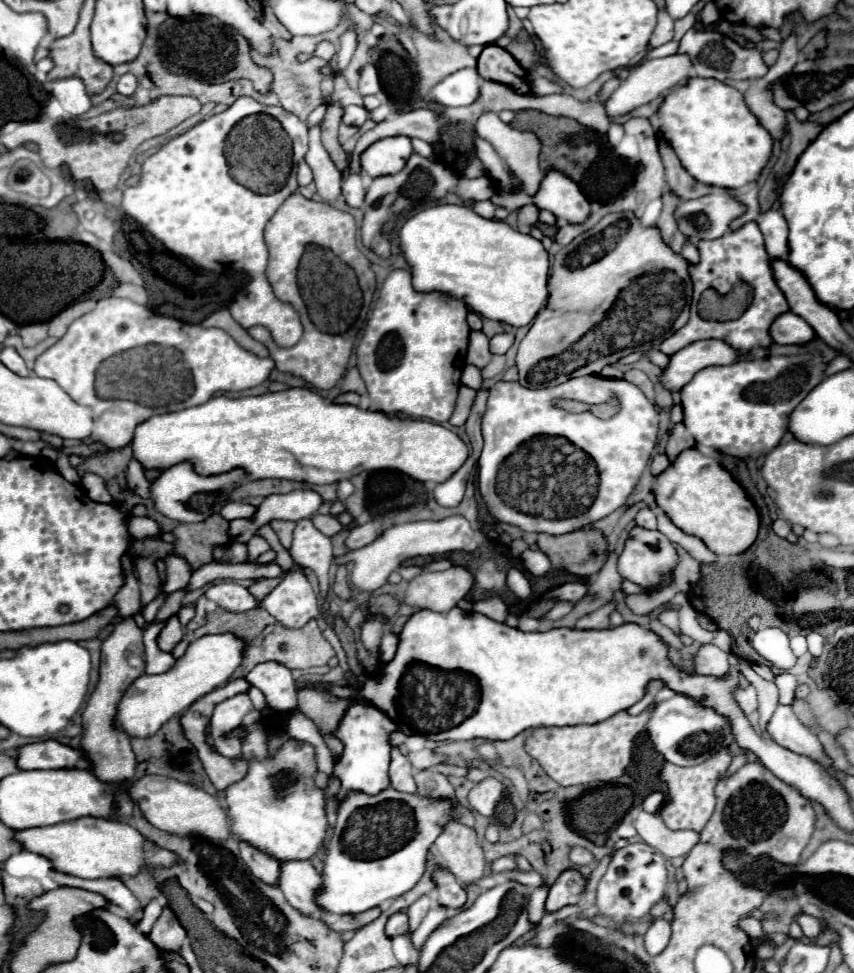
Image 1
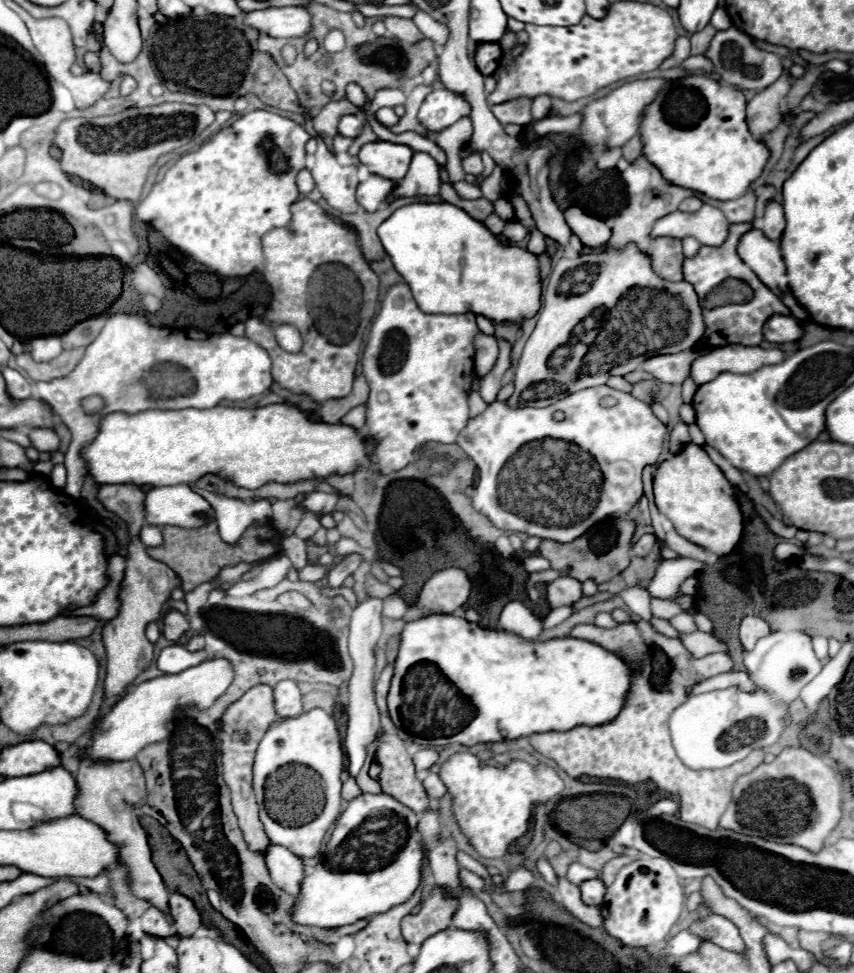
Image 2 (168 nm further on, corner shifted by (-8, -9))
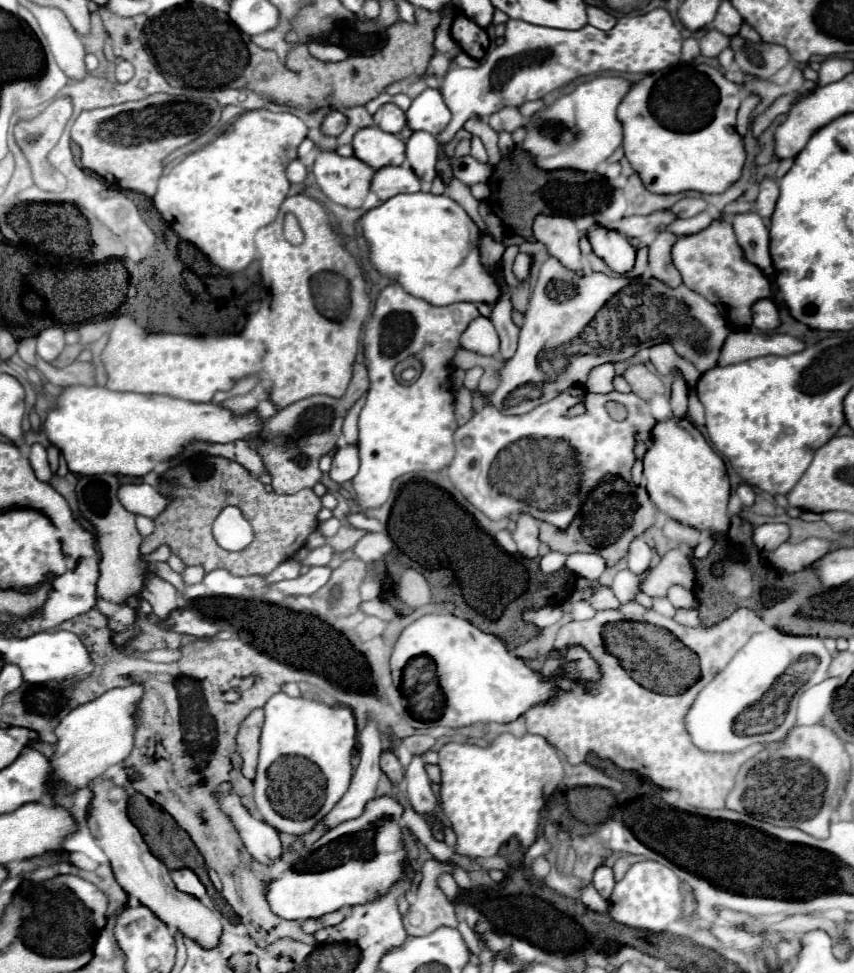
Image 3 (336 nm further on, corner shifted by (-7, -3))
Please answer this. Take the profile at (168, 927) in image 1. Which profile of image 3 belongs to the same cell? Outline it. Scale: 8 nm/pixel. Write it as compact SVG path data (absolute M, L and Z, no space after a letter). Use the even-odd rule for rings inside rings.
M175 869L175 871L171 871L171 879L175 881L175 885L177 885L179 891L191 893L191 895L195 895L197 899L201 899L205 905L213 907L211 897L207 895L205 885L199 881L199 877L195 875L193 869Z

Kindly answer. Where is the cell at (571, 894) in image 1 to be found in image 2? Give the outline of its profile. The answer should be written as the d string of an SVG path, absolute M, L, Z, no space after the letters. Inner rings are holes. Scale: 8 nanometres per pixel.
M588 879L584 883L580 883L580 893L582 893L582 901L586 905L600 905L602 897L604 897L604 883L600 879Z

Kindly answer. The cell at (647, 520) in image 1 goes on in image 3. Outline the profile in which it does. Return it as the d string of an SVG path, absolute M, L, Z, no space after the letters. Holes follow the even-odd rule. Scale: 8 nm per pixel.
M637 537L637 539L631 543L631 549L629 549L629 553L627 553L627 565L629 565L629 569L631 569L635 575L647 571L647 569L649 569L649 563L651 563L651 555L653 555L653 553L651 553L649 545L645 543L645 539L643 539L643 537Z

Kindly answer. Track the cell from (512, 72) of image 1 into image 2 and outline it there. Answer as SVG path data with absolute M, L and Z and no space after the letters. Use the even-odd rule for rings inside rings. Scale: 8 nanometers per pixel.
M480 43L476 49L476 67L482 75L494 75L500 67L502 49L498 43Z

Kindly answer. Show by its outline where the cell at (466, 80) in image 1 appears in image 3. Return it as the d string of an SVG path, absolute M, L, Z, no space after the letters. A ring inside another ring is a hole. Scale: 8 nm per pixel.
M425 89L417 95L411 107L405 111L407 127L411 131L427 131L439 135L451 121L451 111L443 103L439 89Z

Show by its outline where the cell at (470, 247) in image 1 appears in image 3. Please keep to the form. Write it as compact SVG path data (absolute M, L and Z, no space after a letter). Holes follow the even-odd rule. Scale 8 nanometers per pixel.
M399 193L387 201L383 201L379 207L369 209L361 217L361 229L363 237L369 243L369 261L373 269L389 277L395 283L401 283L401 287L411 293L413 297L425 299L431 305L451 305L459 301L471 301L471 303L489 303L493 305L501 289L495 283L495 275L491 275L479 261L479 229L467 217L465 209L451 201L447 195L433 195L433 193Z

